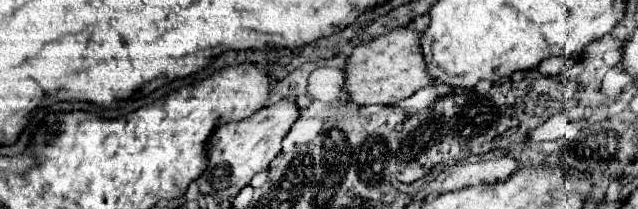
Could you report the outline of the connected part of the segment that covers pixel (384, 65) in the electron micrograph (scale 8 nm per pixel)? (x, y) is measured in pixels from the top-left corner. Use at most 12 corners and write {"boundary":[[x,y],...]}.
{"boundary":[[397,27],[347,59],[359,105],[399,103],[433,85],[421,33]]}

